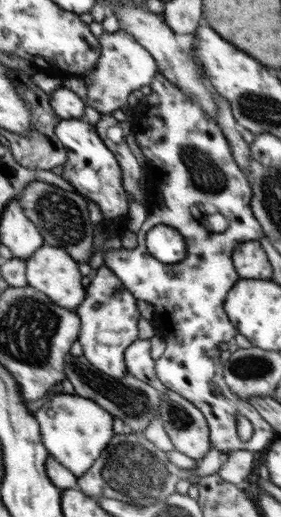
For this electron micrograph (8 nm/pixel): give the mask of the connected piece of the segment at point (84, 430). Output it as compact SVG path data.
M59 390L51 394L37 410L33 411L33 414L39 423L45 450L53 460L78 478L88 472L95 464L95 458L107 448L113 436L111 416L105 412L104 407L93 402L92 399L85 398L82 394L81 398L71 396L69 393L59 394Z

